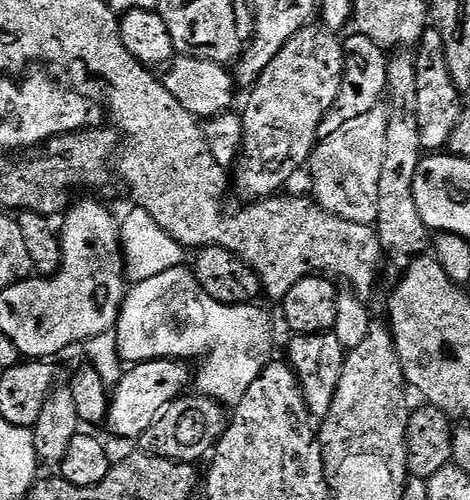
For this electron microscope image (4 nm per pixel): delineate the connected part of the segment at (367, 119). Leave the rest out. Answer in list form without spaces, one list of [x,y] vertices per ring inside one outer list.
[[[379,106],[352,118],[336,134],[319,140],[310,153],[308,173],[314,179],[313,199],[326,212],[348,222],[373,225],[377,218],[380,176],[388,150],[390,113]]]

